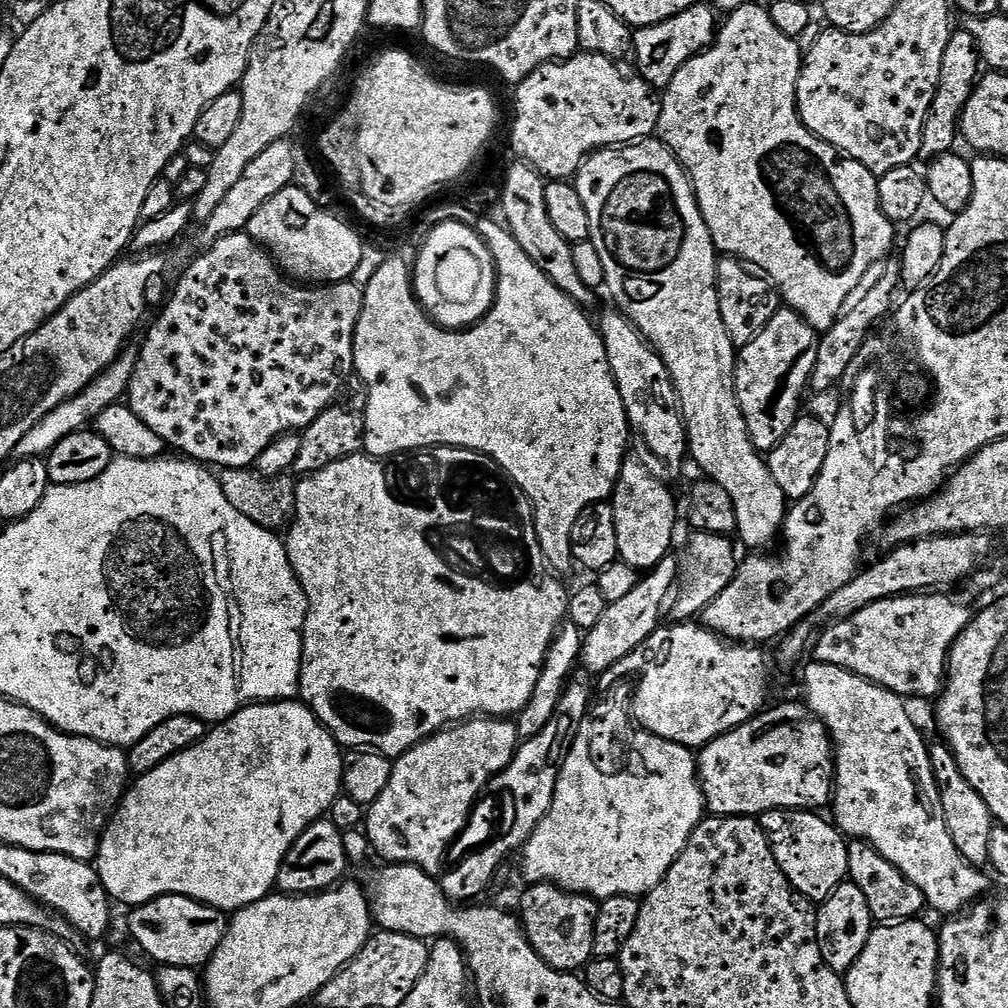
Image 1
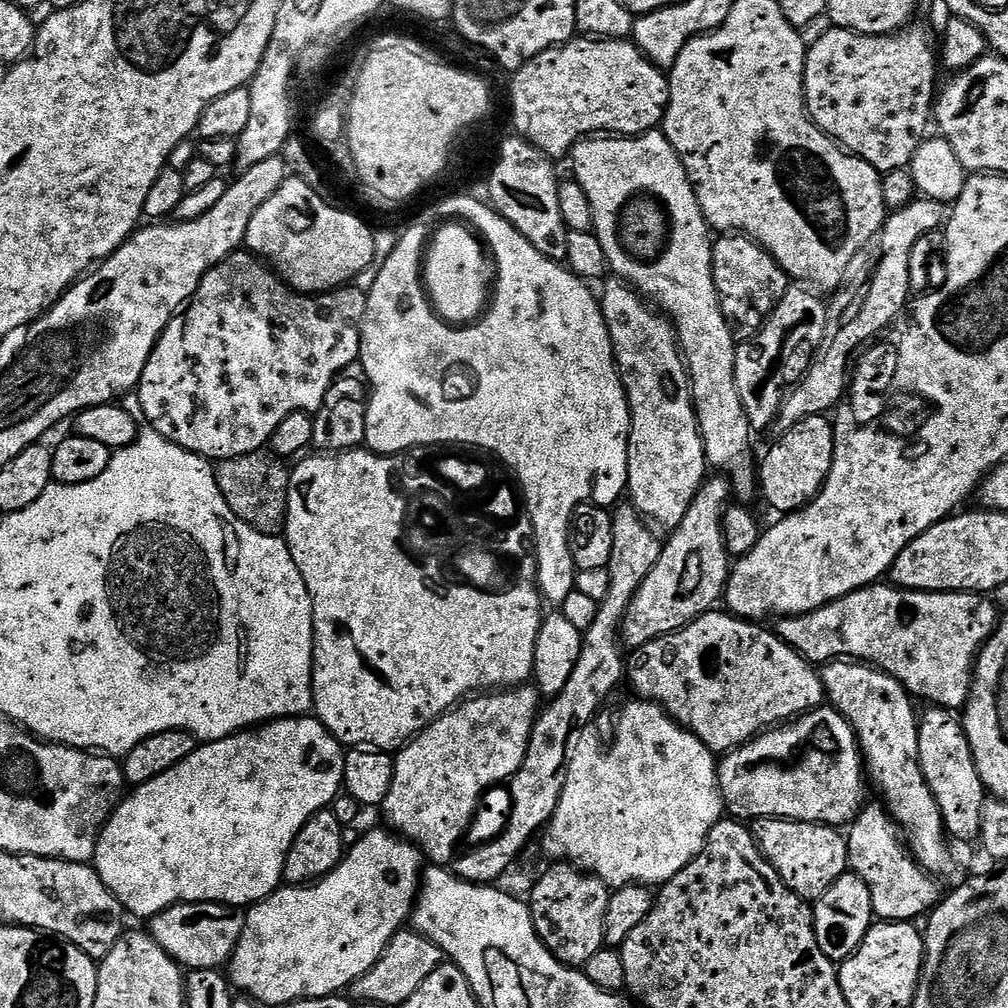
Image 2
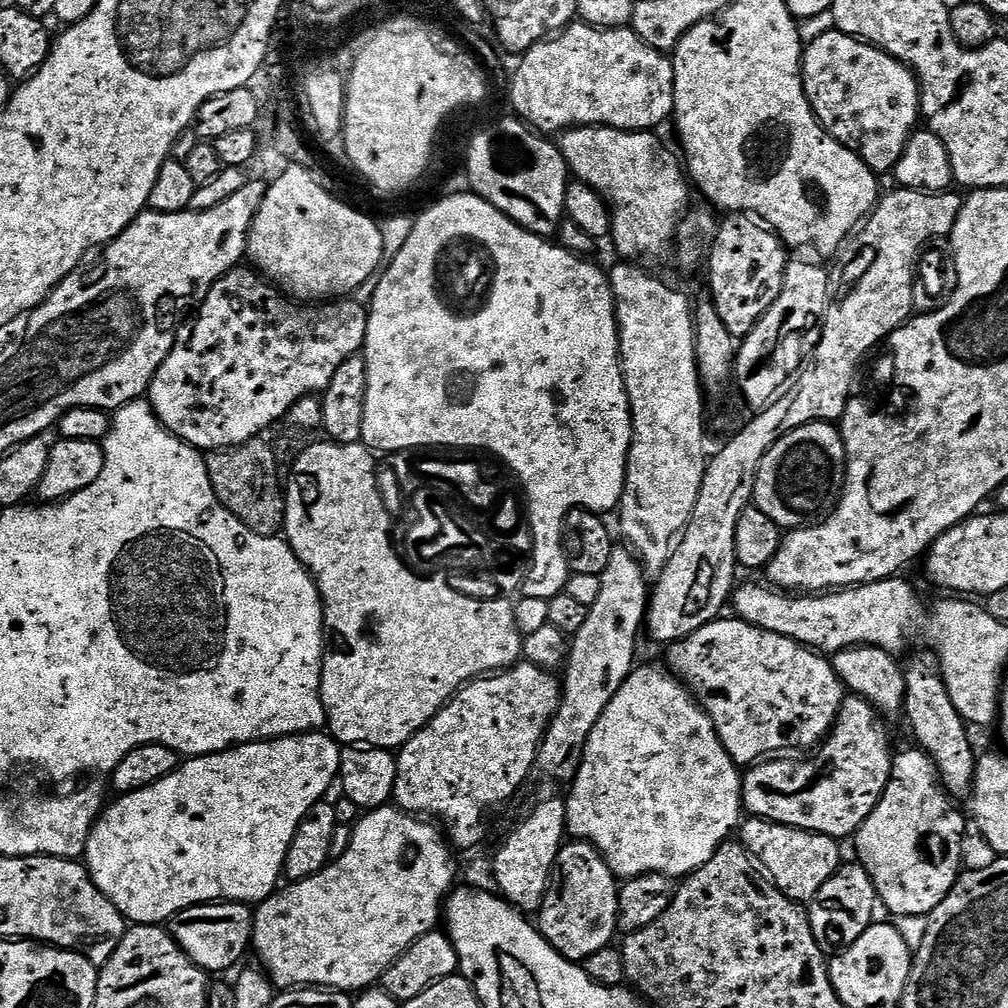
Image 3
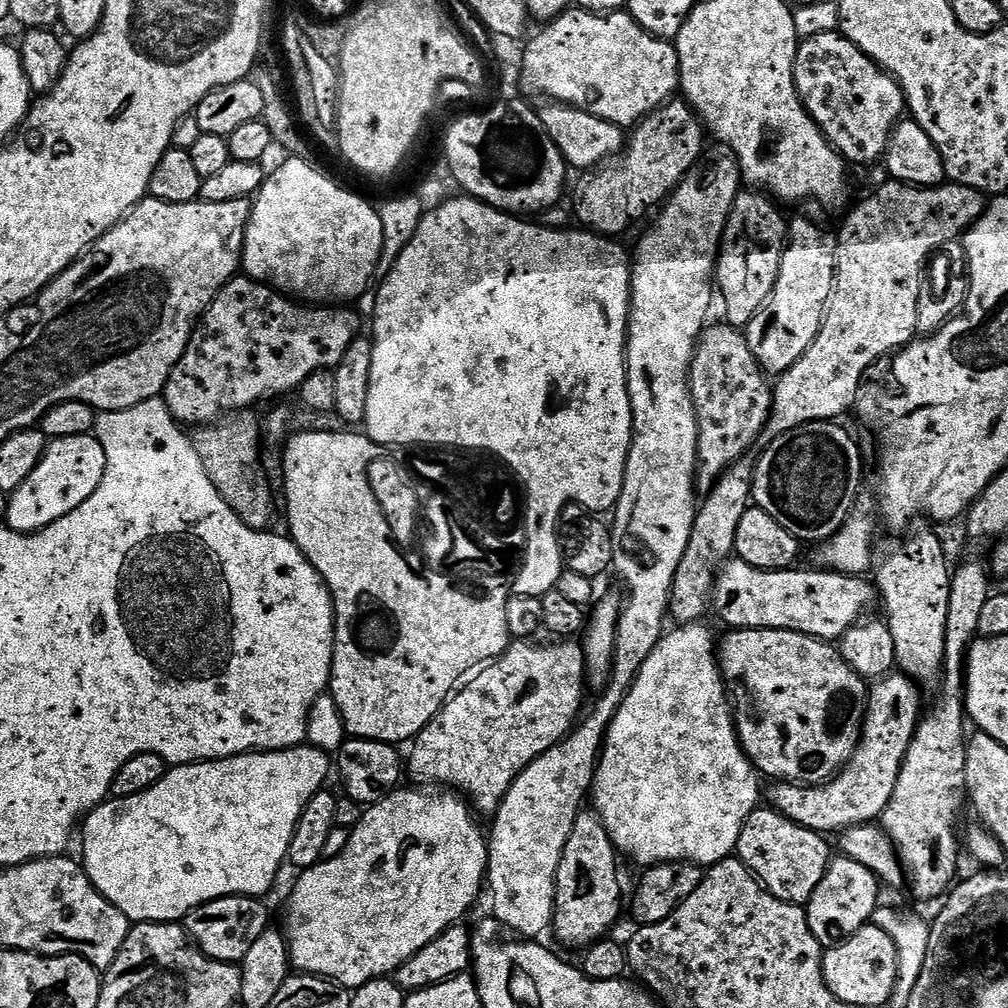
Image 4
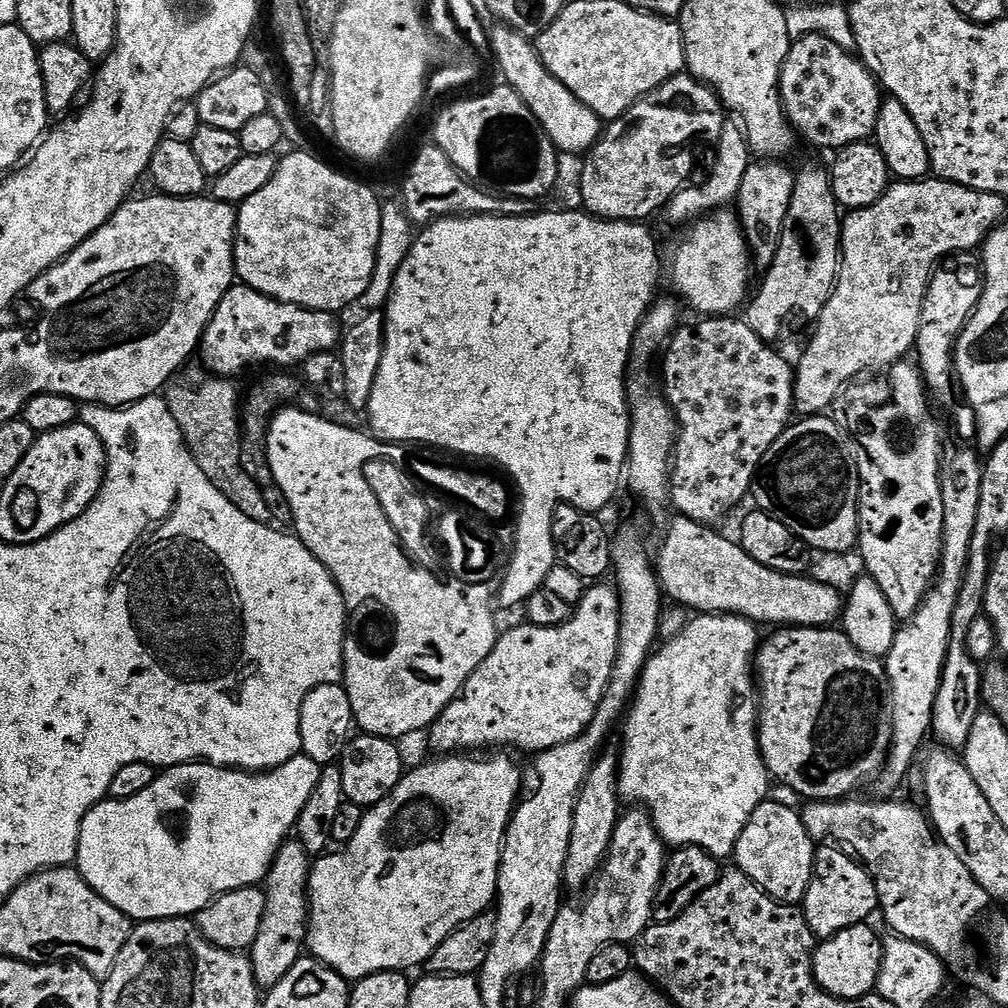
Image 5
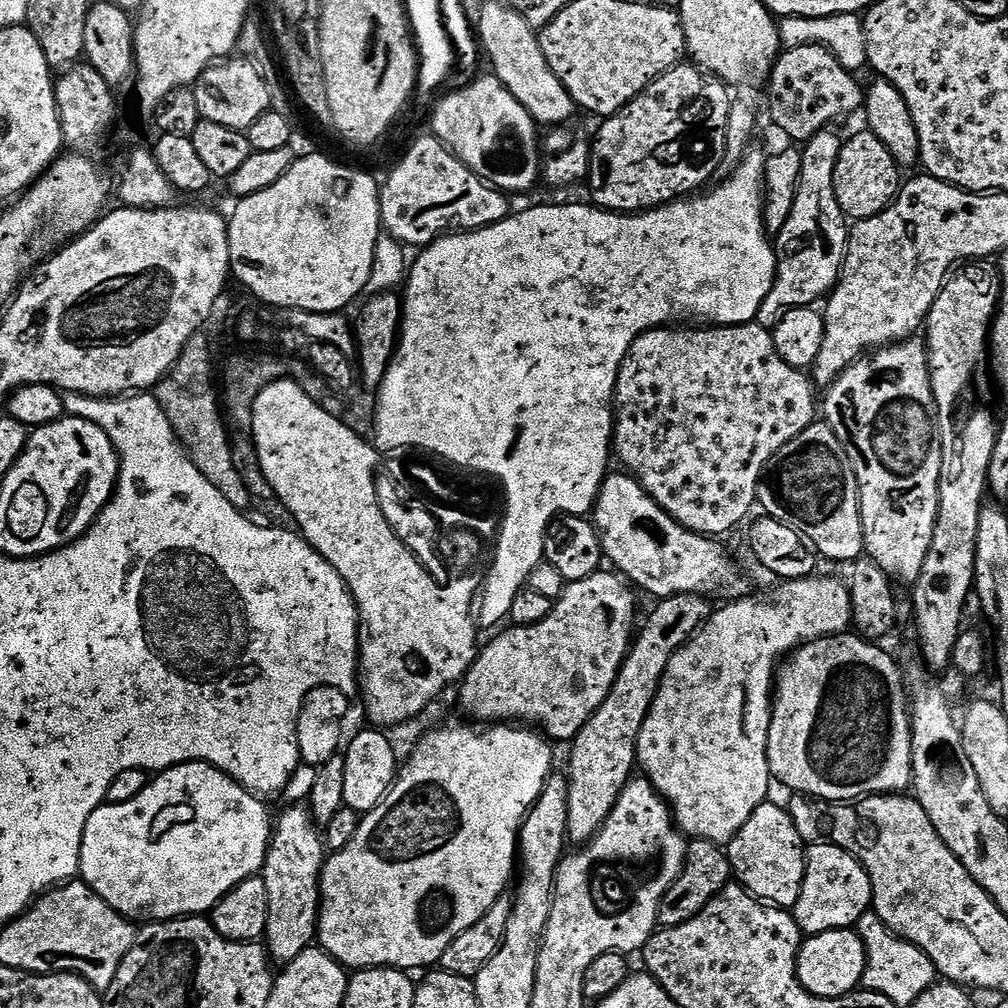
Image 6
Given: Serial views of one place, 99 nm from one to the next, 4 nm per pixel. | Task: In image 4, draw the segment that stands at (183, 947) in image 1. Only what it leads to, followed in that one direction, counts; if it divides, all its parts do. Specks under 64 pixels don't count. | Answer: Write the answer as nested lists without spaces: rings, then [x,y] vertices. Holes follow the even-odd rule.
[[[223,896],[198,906],[186,918],[186,931],[192,943],[212,960],[239,965],[250,946],[270,927],[268,908],[263,899],[255,896]]]

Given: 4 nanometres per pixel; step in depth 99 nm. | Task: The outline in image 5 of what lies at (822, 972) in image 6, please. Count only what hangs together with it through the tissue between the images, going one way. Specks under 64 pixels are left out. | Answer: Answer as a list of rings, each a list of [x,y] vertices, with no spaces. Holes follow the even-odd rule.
[[[865,923],[842,930],[837,936],[829,936],[821,944],[824,945],[821,948],[819,945],[812,957],[812,974],[824,991],[840,1000],[860,1000],[877,987],[880,968],[884,964],[885,945]]]

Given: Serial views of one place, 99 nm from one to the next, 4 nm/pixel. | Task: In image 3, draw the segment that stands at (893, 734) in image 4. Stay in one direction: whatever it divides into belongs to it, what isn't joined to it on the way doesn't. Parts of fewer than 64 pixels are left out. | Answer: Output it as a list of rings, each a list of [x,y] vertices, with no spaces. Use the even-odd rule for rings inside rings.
[[[851,694],[845,695],[840,715],[836,717],[831,732],[815,749],[809,760],[795,764],[788,758],[765,758],[749,767],[743,773],[744,786],[743,811],[749,817],[772,820],[776,824],[785,824],[791,828],[801,828],[807,832],[817,832],[823,836],[841,838],[855,837],[856,831],[870,818],[870,810],[878,806],[882,794],[888,785],[892,773],[894,747],[888,741],[888,728],[885,717],[877,712],[869,700]]]

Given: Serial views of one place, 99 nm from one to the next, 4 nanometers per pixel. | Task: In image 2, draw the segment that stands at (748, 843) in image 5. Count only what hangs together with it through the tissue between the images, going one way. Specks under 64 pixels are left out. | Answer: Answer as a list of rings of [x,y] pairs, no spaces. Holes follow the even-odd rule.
[[[765,818],[751,821],[752,834],[756,838],[756,845],[760,847],[761,854],[774,866],[778,878],[782,878],[784,885],[803,900],[815,902],[842,878],[842,874],[849,871],[848,842],[843,831],[829,828],[827,824],[807,824],[797,820],[782,820],[779,818]]]

